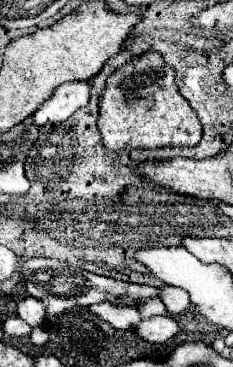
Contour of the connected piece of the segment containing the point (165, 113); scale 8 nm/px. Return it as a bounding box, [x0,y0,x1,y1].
[98,52,202,150]

